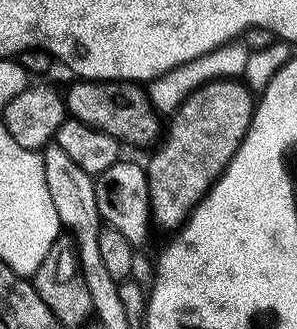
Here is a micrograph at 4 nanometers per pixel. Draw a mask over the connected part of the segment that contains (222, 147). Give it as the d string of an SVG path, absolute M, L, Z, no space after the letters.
M217 82L202 85L192 96L189 96L188 100L178 109L171 117L170 122L172 125L167 125L166 131L162 136L162 143L153 151L156 152L152 156L152 161L146 164L146 171L148 174L148 193L150 194L150 206L152 207L152 218L155 227L161 228L162 231L168 232L167 234L175 234L187 225L188 220L196 213L196 207L201 204L201 202L208 196L208 191L216 185L217 180L224 175L224 172L228 168L230 161L238 154L238 150L242 146L242 142L248 137L248 131L252 125L252 119L256 116L256 105L258 103L257 97L254 95L252 97L252 92L248 88L243 88L240 82Z

